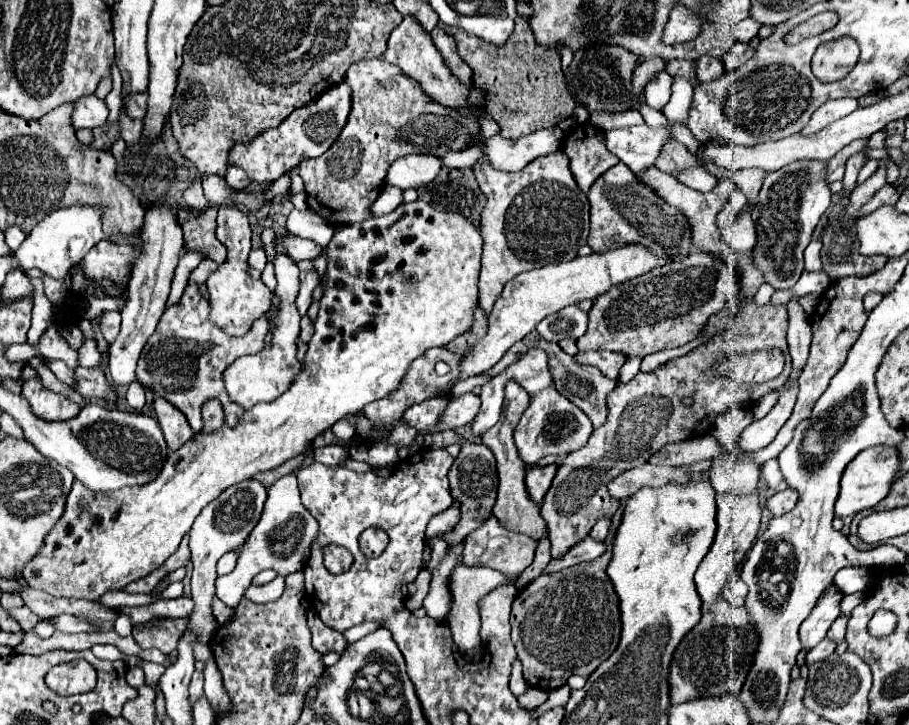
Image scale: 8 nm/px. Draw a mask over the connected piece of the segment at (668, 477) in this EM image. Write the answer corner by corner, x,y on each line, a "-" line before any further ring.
640,465
634,469
628,469
626,473
620,473
616,479
608,483
608,493
614,499
628,499
642,487
660,487
666,485
668,481
676,483
686,483
694,479
688,471
680,467
656,467
656,465

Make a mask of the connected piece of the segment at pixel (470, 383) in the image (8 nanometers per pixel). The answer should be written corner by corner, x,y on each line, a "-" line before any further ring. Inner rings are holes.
474,377
474,379
468,379
468,381
460,381
454,389
452,389
452,397
458,397
458,395
462,395
462,393
468,393
468,391
472,391
478,383
484,383
486,379
484,377

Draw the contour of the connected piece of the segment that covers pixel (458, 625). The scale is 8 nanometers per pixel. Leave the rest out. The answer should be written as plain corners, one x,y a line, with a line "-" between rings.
462,563
454,569
454,575
452,575
452,583
450,583
450,591
452,591
452,599
454,599
454,605
452,605
452,611
450,611
450,617
448,617
448,625
452,629
452,635
454,635
454,643
458,645
462,657
466,657
466,661
480,661
482,655
484,655
484,645
482,645
482,639
478,635
478,629
480,629
480,615
478,615
478,601
490,593
494,587
498,585
504,585
504,583
510,583
502,573
496,573
492,569
482,569
482,567
464,567

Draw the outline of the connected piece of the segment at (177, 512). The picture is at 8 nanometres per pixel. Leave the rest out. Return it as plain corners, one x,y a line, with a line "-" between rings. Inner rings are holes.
420,199
402,203
384,217
354,223
334,233
326,247
328,287
320,299
316,331
290,389
272,403
258,403
254,409
244,411
236,427
222,425
214,433
196,433
186,445
168,455
158,477
146,485
94,493
74,479
58,525
50,529
42,549
22,569
24,581
54,597
98,601
106,591
122,591
128,583
150,575
178,549
200,511
224,489
302,455
336,421
392,393
416,357
470,329
478,299
480,255
482,237
470,221
460,213
436,211

